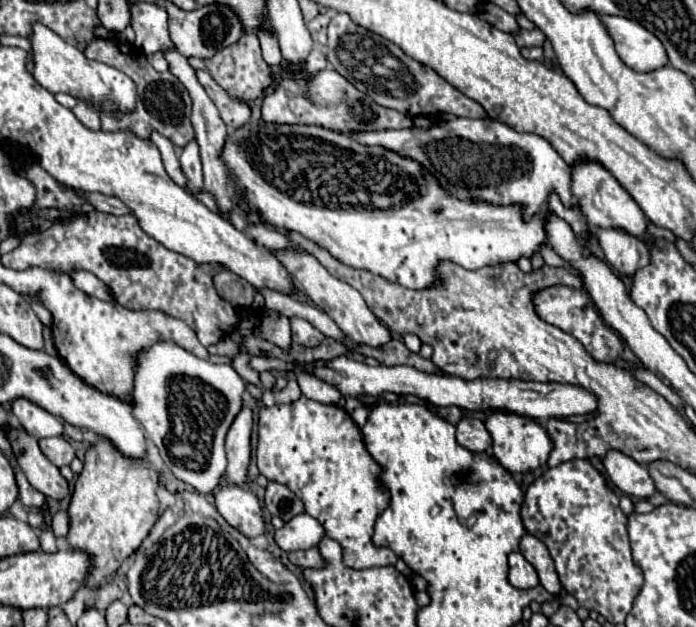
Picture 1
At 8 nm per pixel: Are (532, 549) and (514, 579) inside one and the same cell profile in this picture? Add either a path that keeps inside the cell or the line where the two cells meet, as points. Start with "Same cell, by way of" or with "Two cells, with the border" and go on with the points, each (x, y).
Two cells, with the border (520, 551), (521, 554), (523, 554), (523, 556), (535, 567), (535, 570), (537, 571), (540, 580), (540, 585)

